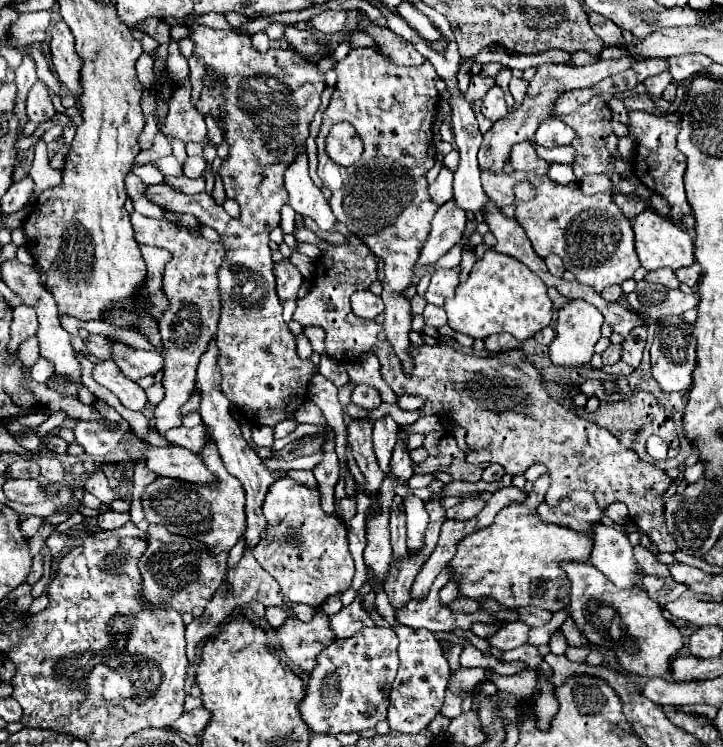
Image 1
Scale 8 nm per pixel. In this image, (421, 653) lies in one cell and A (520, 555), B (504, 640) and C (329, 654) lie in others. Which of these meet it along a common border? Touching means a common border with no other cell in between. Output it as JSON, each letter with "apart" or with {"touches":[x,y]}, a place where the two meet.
{"A":"apart","B":"apart","C":{"touches":[396,669]}}

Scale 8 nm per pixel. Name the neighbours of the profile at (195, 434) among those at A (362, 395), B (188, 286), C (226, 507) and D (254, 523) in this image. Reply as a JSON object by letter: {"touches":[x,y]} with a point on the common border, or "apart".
{"A":"apart","B":{"touches":[171,428]},"C":{"touches":[204,446]},"D":{"touches":[208,428]}}

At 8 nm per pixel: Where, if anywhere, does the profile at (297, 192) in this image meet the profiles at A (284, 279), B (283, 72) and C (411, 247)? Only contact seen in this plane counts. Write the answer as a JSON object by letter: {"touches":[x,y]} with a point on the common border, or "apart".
{"A":"apart","B":{"touches":[285,172]},"C":{"touches":[332,211]}}

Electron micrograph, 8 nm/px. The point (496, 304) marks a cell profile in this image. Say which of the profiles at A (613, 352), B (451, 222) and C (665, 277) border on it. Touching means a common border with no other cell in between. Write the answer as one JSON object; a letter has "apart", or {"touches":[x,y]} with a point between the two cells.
{"A":"apart","B":"apart","C":"apart"}

